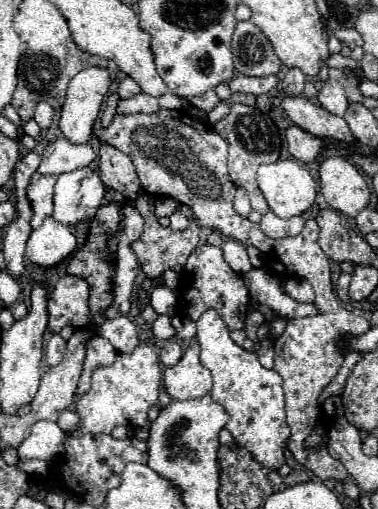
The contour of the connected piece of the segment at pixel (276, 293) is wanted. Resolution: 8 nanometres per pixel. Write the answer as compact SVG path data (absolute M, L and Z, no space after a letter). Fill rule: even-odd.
M252 268L250 272L244 274L244 282L250 290L252 300L268 306L284 320L304 318L304 316L316 314L314 304L300 304L284 294L276 272L268 272L266 268L258 268L258 270Z

